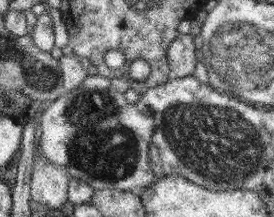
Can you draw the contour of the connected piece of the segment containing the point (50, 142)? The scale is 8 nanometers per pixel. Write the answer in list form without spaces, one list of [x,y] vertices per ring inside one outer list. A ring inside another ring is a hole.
[[[87,75],[85,80],[71,92],[63,91],[54,101],[51,102],[50,106],[41,113],[41,139],[39,143],[39,148],[41,148],[41,154],[45,157],[47,162],[53,164],[53,166],[59,166],[67,170],[67,174],[70,179],[77,179],[89,184],[94,191],[99,191],[102,189],[118,189],[121,191],[139,191],[147,186],[151,186],[153,182],[157,180],[157,176],[153,175],[151,168],[149,168],[148,162],[148,151],[151,144],[151,139],[155,130],[155,123],[151,117],[145,116],[142,112],[137,110],[134,104],[130,104],[127,99],[125,99],[124,94],[117,91],[113,85],[111,85],[110,80],[101,75]]]

